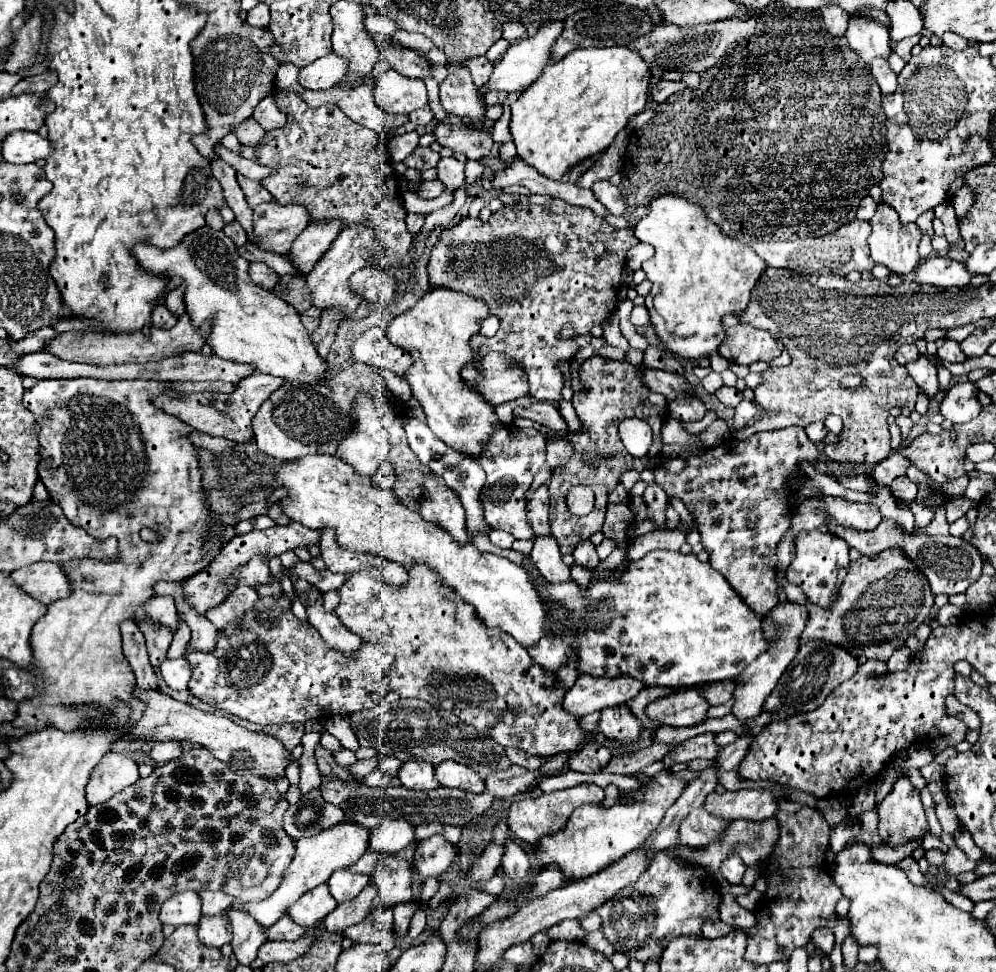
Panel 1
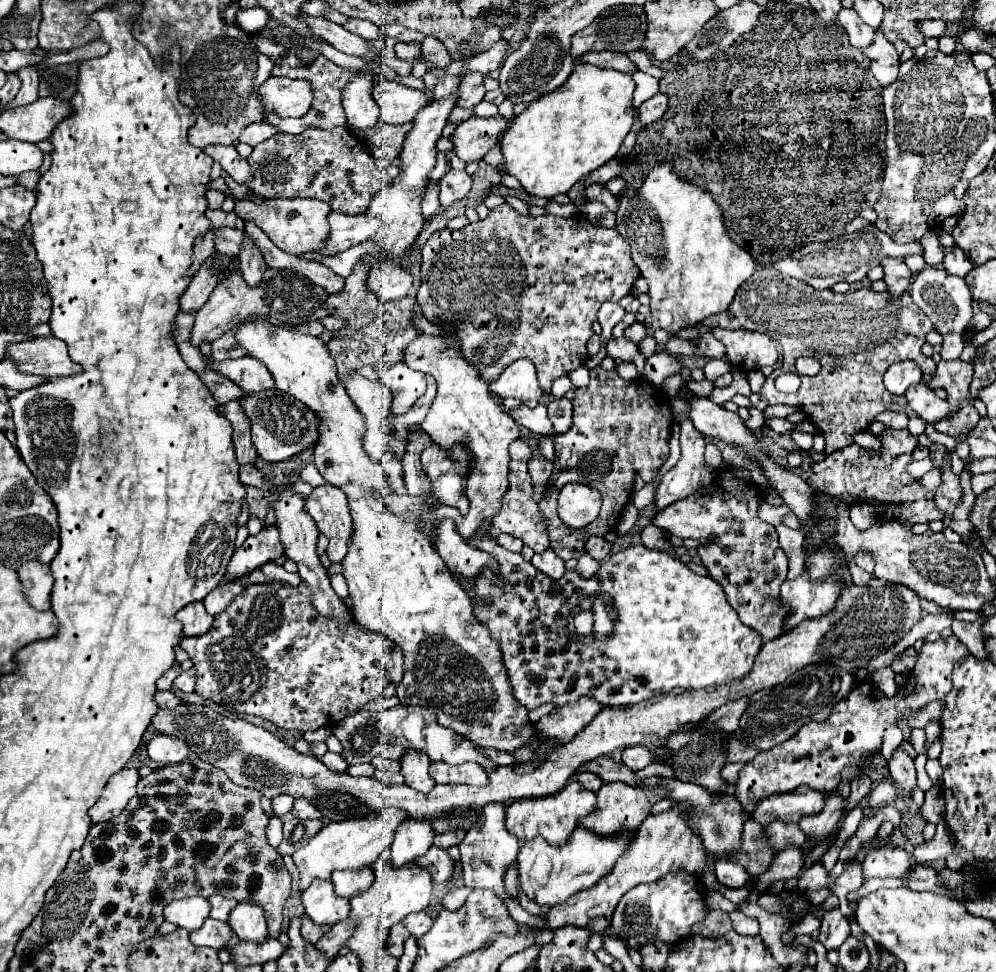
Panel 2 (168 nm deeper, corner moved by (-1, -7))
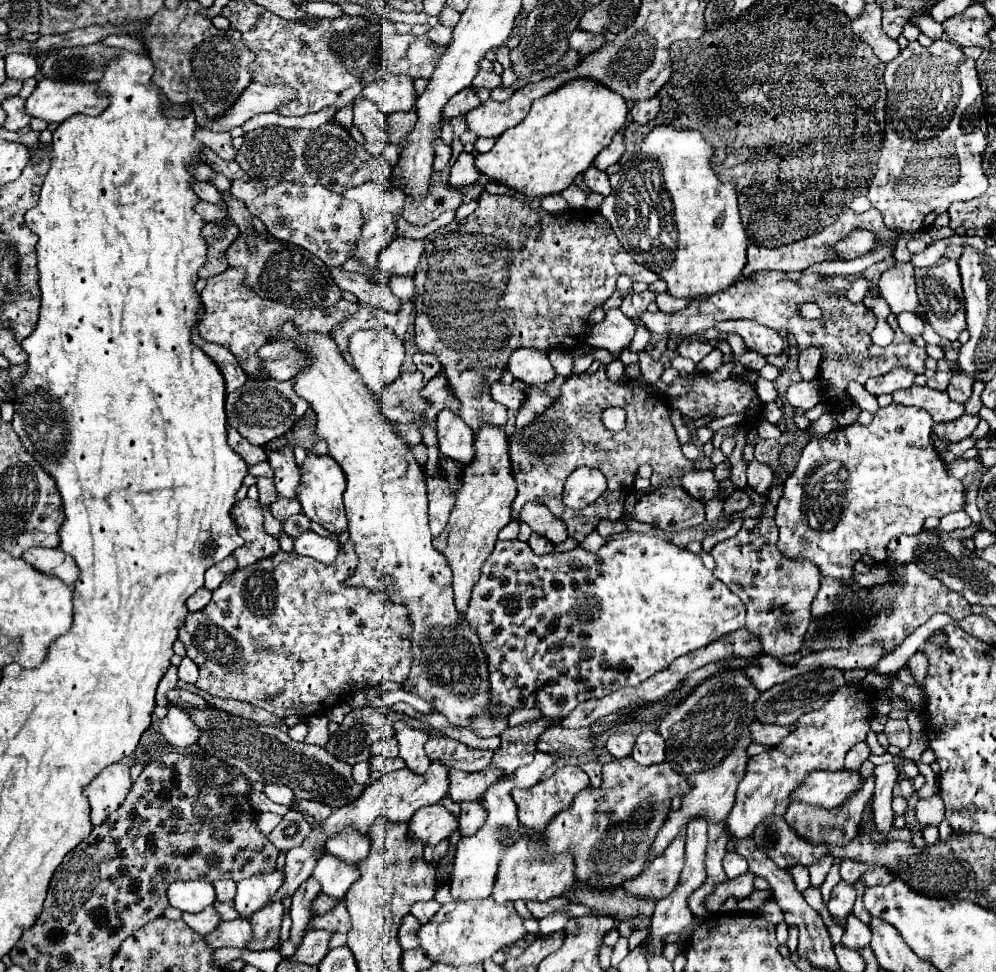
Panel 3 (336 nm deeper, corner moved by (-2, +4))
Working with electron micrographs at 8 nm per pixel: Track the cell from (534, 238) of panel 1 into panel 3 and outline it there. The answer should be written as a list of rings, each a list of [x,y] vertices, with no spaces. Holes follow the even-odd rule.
[[[484,191],[474,213],[430,233],[424,241],[426,249],[414,273],[414,339],[418,349],[436,355],[444,365],[444,373],[462,403],[460,417],[474,431],[484,417],[486,421],[492,421],[492,425],[508,421],[508,409],[498,401],[492,401],[488,389],[492,381],[500,381],[514,349],[528,347],[544,355],[558,347],[558,351],[572,351],[572,347],[586,337],[590,313],[614,293],[620,275],[628,275],[633,282],[648,285],[658,279],[658,275],[630,257],[612,233],[608,221],[600,217],[600,211],[568,209],[564,213],[548,213],[542,207],[526,207],[514,195],[490,195]]]

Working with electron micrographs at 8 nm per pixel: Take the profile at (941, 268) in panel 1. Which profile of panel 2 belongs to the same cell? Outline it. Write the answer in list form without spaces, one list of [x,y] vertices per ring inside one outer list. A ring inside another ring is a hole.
[[[927,266],[925,270],[921,270],[913,284],[911,284],[911,298],[913,302],[925,312],[925,316],[933,322],[935,330],[943,336],[943,344],[941,344],[941,358],[943,360],[955,360],[959,358],[961,350],[965,348],[965,340],[963,340],[963,328],[967,328],[971,316],[973,316],[973,300],[971,300],[971,292],[965,284],[963,278],[957,278],[953,274],[949,274],[945,268],[937,266],[931,268]]]

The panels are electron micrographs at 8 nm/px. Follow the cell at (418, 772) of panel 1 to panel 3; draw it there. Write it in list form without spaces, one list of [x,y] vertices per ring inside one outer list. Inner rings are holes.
[[[396,723],[396,741],[400,747],[400,757],[406,761],[406,767],[414,773],[426,773],[430,759],[424,753],[428,735],[420,729],[412,729],[404,723]]]

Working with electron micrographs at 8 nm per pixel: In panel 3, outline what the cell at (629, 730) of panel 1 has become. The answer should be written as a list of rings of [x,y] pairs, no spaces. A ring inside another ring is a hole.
[[[652,729],[640,733],[636,737],[636,743],[634,743],[634,749],[632,749],[630,757],[634,761],[638,761],[640,765],[662,763],[664,761],[664,739]]]

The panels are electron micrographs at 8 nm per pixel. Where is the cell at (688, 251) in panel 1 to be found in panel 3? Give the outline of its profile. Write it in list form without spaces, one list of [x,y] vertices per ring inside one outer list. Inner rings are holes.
[[[654,127],[646,139],[640,145],[640,151],[622,165],[622,169],[618,173],[614,173],[610,177],[610,185],[612,185],[612,193],[604,199],[604,203],[600,205],[600,213],[604,215],[604,219],[612,225],[616,237],[620,239],[620,243],[626,247],[626,251],[630,255],[638,257],[638,263],[642,263],[644,267],[648,267],[650,271],[654,271],[660,279],[666,281],[666,293],[670,293],[672,297],[686,297],[686,299],[698,299],[698,297],[706,297],[712,293],[720,293],[728,287],[734,285],[734,281],[740,277],[742,269],[746,267],[746,249],[748,249],[748,237],[746,231],[742,227],[740,221],[740,213],[738,213],[738,199],[736,199],[736,191],[732,183],[722,183],[716,173],[710,167],[710,157],[712,157],[712,147],[702,139],[702,135],[698,131],[678,131],[674,127]]]

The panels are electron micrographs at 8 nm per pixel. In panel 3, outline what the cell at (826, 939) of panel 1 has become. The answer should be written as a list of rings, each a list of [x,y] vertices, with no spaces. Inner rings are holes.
[[[840,881],[840,883],[832,889],[832,895],[830,895],[828,903],[826,903],[826,907],[828,907],[828,911],[830,911],[830,917],[832,917],[836,923],[844,925],[846,919],[848,919],[848,915],[852,913],[854,899],[856,899],[856,889],[854,889],[852,885]]]

